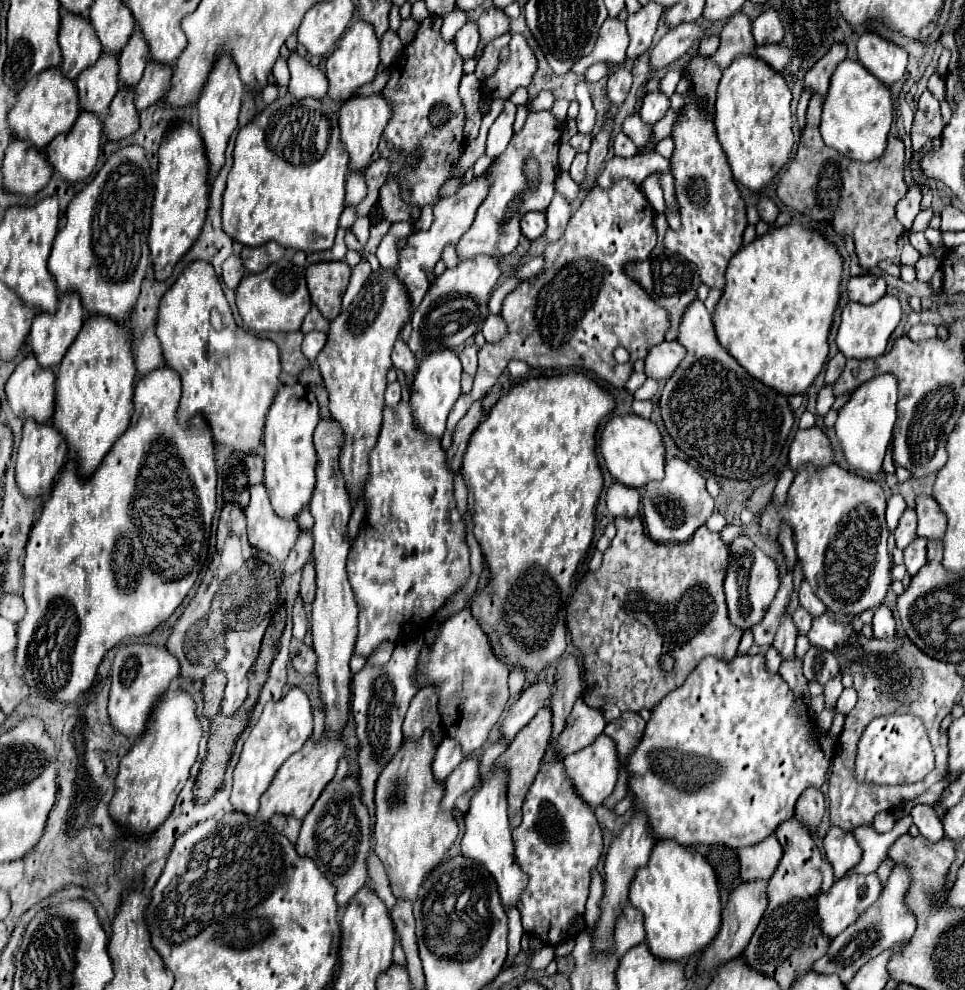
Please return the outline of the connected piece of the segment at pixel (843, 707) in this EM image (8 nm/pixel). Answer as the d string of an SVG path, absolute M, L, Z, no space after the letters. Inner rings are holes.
M844 689L842 695L840 695L840 699L838 699L838 705L836 705L838 713L846 715L848 711L852 711L854 705L856 705L856 691L854 689Z

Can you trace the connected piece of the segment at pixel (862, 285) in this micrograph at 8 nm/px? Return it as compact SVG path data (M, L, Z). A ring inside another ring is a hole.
M858 275L848 281L848 299L870 305L876 303L882 295L886 295L886 281L874 275Z

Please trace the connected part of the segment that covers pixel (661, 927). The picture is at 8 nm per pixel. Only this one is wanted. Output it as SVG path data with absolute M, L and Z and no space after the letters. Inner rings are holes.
M672 841L654 845L648 865L632 881L630 903L644 913L646 943L662 961L682 961L700 953L720 931L722 905L712 865L698 851Z

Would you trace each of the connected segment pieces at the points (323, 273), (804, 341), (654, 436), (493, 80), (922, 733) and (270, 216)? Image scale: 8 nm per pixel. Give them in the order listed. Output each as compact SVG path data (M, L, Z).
M344 261L314 263L306 269L306 279L312 303L332 321L340 313L342 295L350 281L350 267Z
M798 223L774 227L742 247L726 269L726 285L712 313L712 323L720 345L758 381L782 395L804 393L828 357L828 333L840 297L842 257L818 231L808 231Z
M634 413L610 417L600 435L600 453L606 461L608 471L618 483L626 483L628 487L640 489L648 481L664 479L664 443L658 427L650 419L638 417Z
M516 33L510 41L510 55L504 61L504 67L498 67L494 75L482 81L482 93L488 101L492 99L510 99L518 87L528 87L536 71L534 51L528 47L524 35Z
M882 715L876 717L864 731L858 743L856 777L864 783L902 785L924 779L934 769L934 751L926 729L916 715Z
M290 93L264 107L246 127L240 129L234 147L234 165L224 191L224 231L248 247L276 241L284 249L326 251L332 247L338 219L344 211L344 187L348 177L348 155L340 143L338 111L314 97L296 99Z

